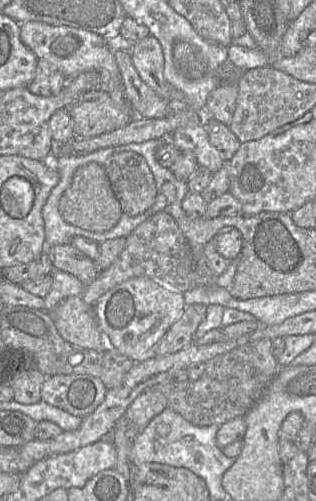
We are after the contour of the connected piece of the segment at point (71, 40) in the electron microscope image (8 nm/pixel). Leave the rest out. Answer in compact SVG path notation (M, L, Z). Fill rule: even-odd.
M39 21L20 23L20 39L38 59L54 65L68 80L84 72L96 71L101 76L101 89L111 96L125 98L120 71L113 51L98 34L68 26L52 26Z

